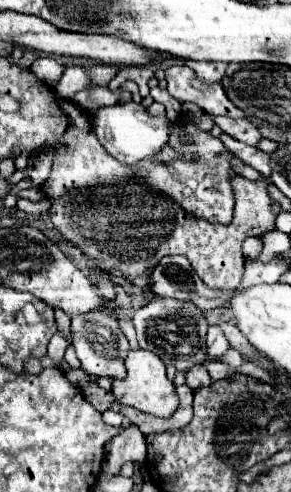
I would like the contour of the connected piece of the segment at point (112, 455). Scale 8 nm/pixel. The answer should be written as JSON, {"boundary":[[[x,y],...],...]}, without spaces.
{"boundary":[[[134,424],[120,428],[120,434],[112,438],[112,444],[108,444],[106,448],[102,472],[118,476],[118,470],[124,462],[146,462],[144,434]]]}

